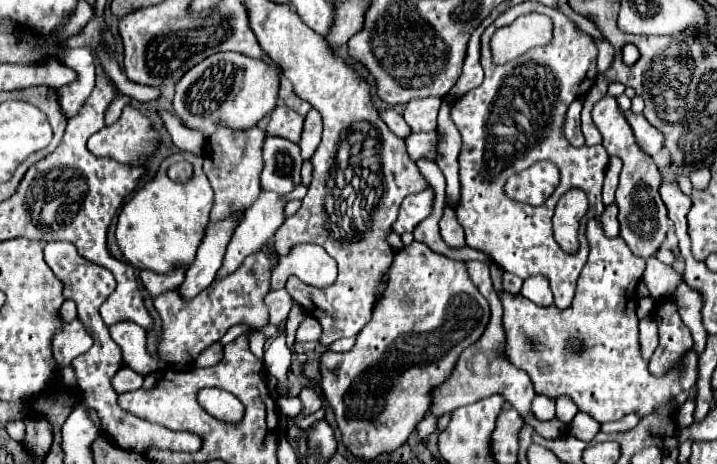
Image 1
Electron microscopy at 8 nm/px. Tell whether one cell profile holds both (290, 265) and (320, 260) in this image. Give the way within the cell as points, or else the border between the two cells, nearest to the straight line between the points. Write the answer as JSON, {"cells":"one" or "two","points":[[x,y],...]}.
{"cells":"one","points":[[306,258]]}

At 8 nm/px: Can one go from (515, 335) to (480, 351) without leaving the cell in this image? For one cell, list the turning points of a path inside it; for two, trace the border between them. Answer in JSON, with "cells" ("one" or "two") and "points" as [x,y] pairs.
{"cells":"two","points":[[499,292],[503,307],[502,325],[505,335],[505,356],[513,366],[524,370],[530,376],[533,388],[537,394]]}

